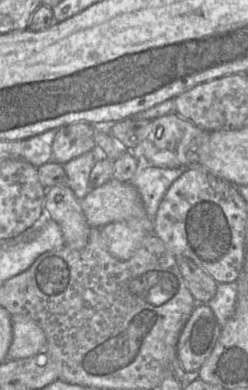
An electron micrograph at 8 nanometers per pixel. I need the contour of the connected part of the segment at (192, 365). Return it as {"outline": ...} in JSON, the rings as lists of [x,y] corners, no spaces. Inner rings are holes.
{"outline":[[[197,303],[182,329],[177,343],[177,357],[185,372],[198,371],[211,354],[221,332],[212,309]]]}

